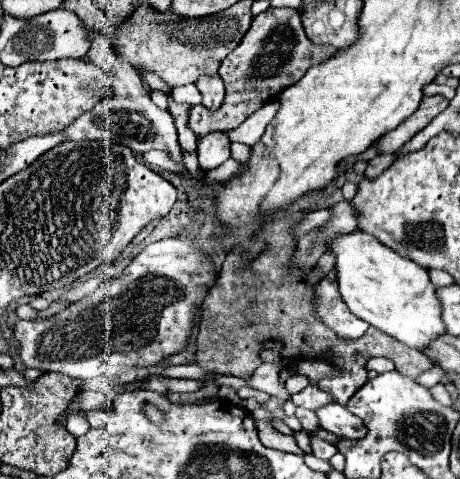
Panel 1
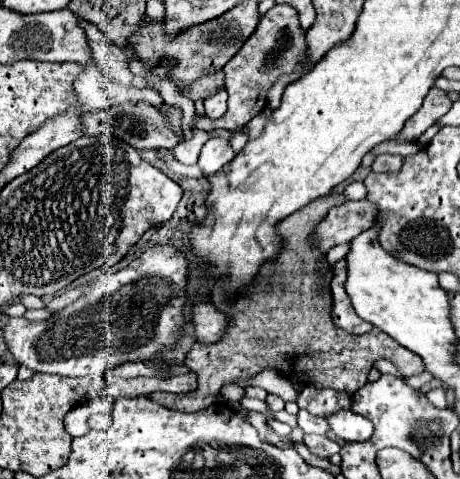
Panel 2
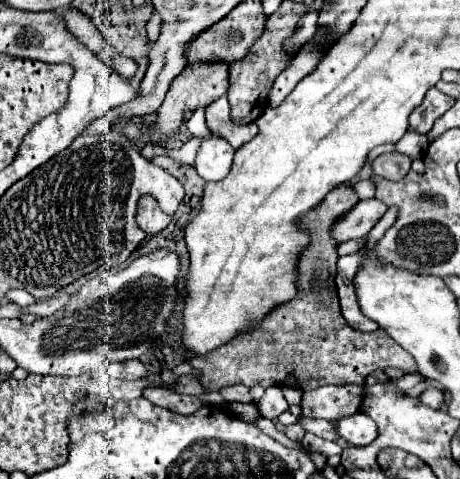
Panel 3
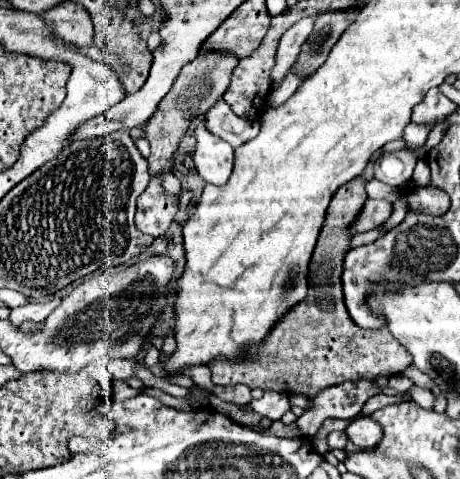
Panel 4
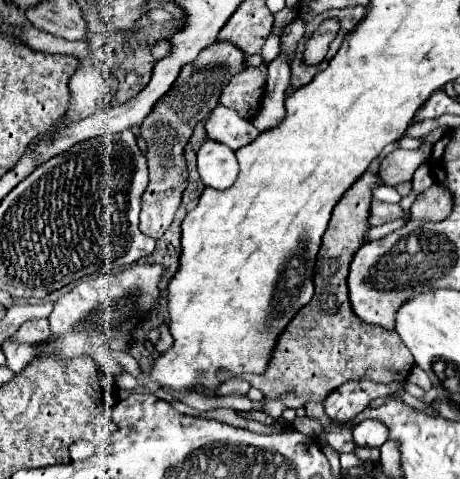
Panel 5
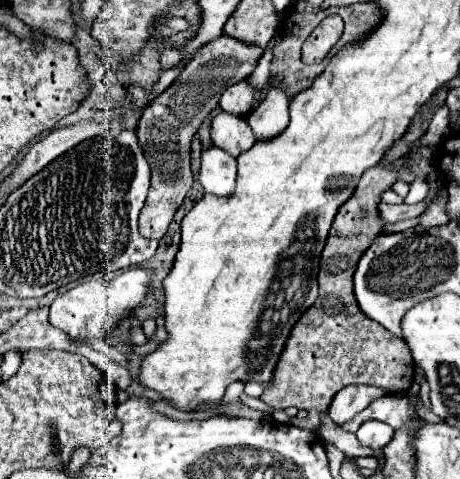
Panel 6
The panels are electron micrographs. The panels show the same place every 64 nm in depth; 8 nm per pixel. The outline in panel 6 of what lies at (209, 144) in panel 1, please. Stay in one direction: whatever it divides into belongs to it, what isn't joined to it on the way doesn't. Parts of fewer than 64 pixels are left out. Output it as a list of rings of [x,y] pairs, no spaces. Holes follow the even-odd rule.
[[[216,146],[202,152],[202,168],[198,176],[204,192],[214,196],[232,196],[236,186],[236,160]]]

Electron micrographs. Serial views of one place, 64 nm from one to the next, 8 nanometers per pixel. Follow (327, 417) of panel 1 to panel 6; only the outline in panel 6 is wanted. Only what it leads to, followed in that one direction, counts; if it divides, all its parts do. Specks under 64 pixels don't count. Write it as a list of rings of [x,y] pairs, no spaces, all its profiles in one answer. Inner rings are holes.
[[[372,420],[372,422],[364,422],[360,426],[360,430],[356,432],[356,436],[364,446],[370,446],[374,450],[382,450],[384,444],[388,444],[388,440],[392,440],[394,430],[388,428],[388,424],[384,424],[384,422]]]

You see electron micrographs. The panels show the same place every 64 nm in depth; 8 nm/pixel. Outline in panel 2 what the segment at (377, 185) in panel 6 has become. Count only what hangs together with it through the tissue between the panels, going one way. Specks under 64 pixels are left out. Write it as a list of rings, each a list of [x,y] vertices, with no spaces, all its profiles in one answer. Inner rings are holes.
[[[332,192],[310,202],[306,208],[278,224],[284,238],[284,252],[280,252],[276,262],[264,264],[254,290],[248,292],[246,298],[236,300],[232,312],[228,312],[232,318],[228,334],[212,346],[194,344],[184,360],[184,364],[198,374],[198,390],[188,394],[150,392],[150,400],[178,412],[198,412],[208,408],[226,384],[254,378],[262,370],[276,370],[290,382],[304,386],[334,388],[350,394],[366,384],[366,376],[374,362],[382,358],[390,360],[404,378],[424,372],[420,356],[402,348],[378,328],[362,336],[352,336],[332,324],[332,292],[328,284],[328,278],[332,278],[332,266],[326,260],[326,252],[310,242],[310,236],[326,218],[328,210],[344,202],[346,198],[342,194]]]

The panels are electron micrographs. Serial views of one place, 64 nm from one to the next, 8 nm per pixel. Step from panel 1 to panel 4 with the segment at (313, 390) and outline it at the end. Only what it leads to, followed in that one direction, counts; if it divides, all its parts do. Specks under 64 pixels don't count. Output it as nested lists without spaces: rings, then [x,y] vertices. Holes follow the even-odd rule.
[[[372,380],[347,381],[340,386],[322,390],[322,394],[318,398],[312,398],[312,408],[306,410],[296,420],[298,430],[304,436],[314,438],[326,418],[354,420],[356,416],[360,416],[360,410],[366,404],[366,400],[380,392],[382,392],[382,388]]]

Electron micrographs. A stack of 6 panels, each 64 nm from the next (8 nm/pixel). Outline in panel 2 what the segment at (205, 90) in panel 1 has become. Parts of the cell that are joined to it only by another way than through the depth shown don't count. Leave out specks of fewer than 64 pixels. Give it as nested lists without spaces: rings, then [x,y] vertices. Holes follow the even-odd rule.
[[[220,90],[218,94],[210,96],[208,100],[204,100],[204,106],[206,106],[206,116],[212,118],[212,120],[218,120],[220,116],[224,116],[224,110],[228,108],[226,106],[226,90]]]

